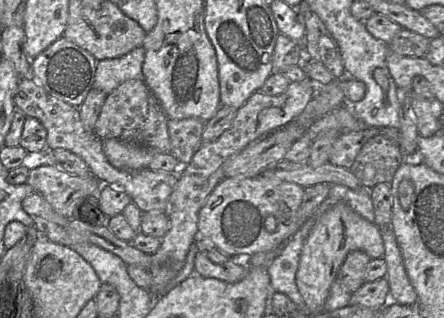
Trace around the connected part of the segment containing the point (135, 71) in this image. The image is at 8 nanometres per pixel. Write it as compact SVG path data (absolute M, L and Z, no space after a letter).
M137 47L123 56L97 61L93 88L108 95L127 80L143 80L144 58L145 50Z

